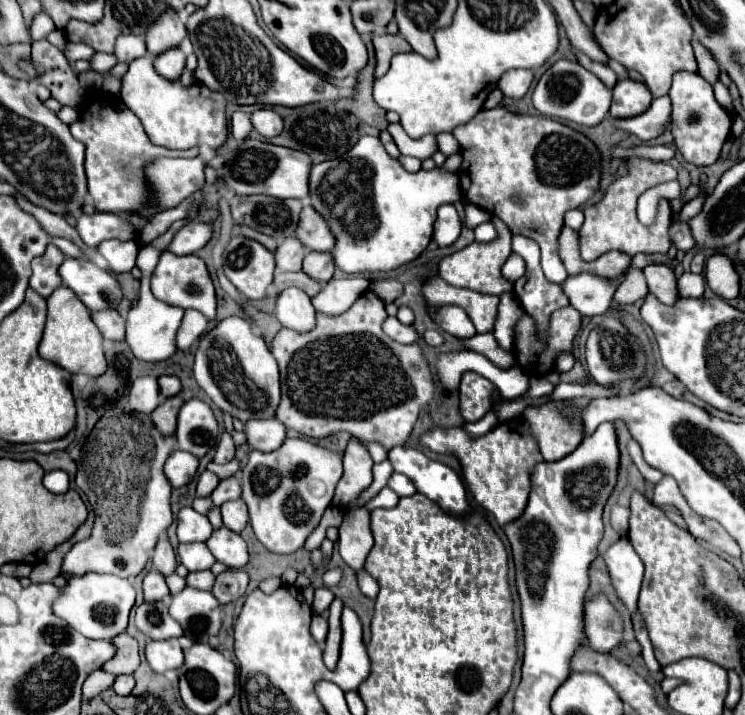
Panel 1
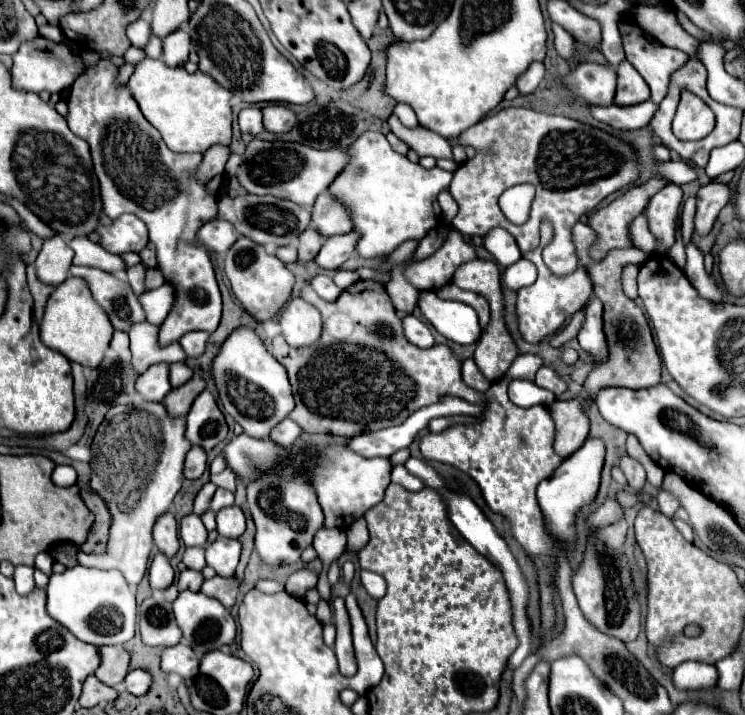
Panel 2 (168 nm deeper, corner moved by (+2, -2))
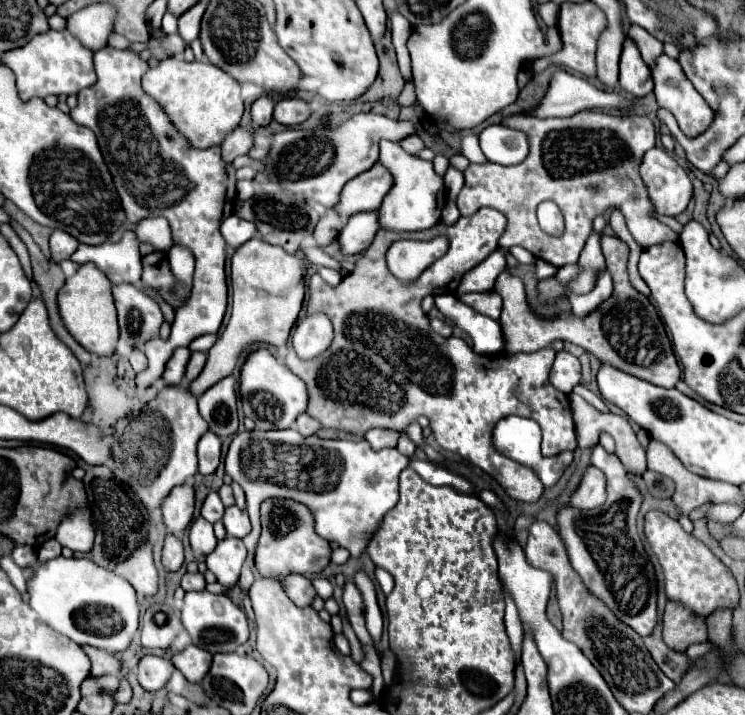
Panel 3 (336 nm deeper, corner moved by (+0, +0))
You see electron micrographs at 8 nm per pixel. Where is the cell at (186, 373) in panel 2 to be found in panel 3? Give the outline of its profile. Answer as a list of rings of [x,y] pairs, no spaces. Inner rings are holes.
[[[192,352],[190,362],[188,362],[188,366],[186,366],[186,378],[184,378],[182,382],[190,384],[190,382],[192,382],[192,380],[202,372],[204,362],[206,362],[206,354],[202,354],[202,352]]]

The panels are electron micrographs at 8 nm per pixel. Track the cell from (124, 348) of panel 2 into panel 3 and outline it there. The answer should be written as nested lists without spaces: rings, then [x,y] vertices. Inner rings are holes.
[[[132,350],[132,354],[128,356],[128,362],[132,364],[132,368],[136,372],[142,372],[146,368],[146,356],[144,356],[142,350]]]

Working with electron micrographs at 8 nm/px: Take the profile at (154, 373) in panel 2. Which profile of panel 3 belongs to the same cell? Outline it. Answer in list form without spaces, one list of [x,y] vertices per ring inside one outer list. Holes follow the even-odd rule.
[[[188,348],[174,350],[174,354],[166,362],[166,368],[164,368],[164,374],[162,374],[162,384],[164,386],[178,386],[178,382],[182,382],[188,358],[190,358],[190,350]]]

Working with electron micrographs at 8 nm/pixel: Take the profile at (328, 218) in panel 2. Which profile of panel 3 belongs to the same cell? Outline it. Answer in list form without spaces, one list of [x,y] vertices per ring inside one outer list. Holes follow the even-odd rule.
[[[374,164],[370,170],[358,174],[358,178],[346,182],[334,210],[338,210],[338,216],[344,220],[350,218],[350,214],[360,214],[362,210],[378,210],[390,186],[392,176],[388,170]]]

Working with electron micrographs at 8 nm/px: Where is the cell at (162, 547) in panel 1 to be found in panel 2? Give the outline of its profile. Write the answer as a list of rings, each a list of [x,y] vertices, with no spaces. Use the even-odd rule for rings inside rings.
[[[166,512],[166,514],[162,514],[156,520],[154,542],[156,542],[158,550],[164,552],[168,558],[172,558],[178,552],[178,546],[180,546],[180,540],[178,540],[178,522],[176,522],[172,512]]]

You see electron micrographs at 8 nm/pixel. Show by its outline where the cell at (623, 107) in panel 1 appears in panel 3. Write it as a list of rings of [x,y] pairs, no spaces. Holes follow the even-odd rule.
[[[626,38],[622,58],[620,58],[620,88],[632,96],[632,98],[642,98],[652,92],[652,78],[650,78],[650,68],[642,60],[636,44]]]

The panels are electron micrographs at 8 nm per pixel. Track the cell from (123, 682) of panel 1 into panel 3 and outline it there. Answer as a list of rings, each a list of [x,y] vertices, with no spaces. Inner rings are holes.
[[[144,656],[140,662],[138,662],[138,668],[136,668],[136,676],[138,676],[138,682],[144,690],[148,692],[156,692],[160,690],[170,674],[174,672],[176,668],[172,666],[170,660],[166,658],[158,658],[158,656]]]

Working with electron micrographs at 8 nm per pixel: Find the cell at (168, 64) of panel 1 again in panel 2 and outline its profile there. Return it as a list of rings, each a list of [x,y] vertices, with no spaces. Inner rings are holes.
[[[178,28],[164,38],[164,62],[172,66],[184,66],[188,54],[190,54],[190,36],[186,30]]]

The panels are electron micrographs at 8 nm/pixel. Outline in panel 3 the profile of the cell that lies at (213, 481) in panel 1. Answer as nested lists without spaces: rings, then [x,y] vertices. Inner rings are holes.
[[[210,492],[202,504],[202,510],[200,510],[202,518],[206,518],[208,522],[216,522],[222,518],[224,514],[224,504],[220,502],[220,496],[216,492]]]

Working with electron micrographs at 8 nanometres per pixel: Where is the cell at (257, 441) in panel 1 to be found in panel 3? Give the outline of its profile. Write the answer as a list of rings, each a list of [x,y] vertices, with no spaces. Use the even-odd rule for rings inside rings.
[[[300,414],[292,428],[298,430],[302,436],[312,436],[312,434],[316,434],[316,430],[320,430],[320,424],[314,418],[310,418],[308,414]]]

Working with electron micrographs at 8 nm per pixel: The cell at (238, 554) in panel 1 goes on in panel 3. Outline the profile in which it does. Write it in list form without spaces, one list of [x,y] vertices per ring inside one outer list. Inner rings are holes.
[[[226,536],[216,544],[216,548],[206,556],[206,566],[222,586],[234,586],[240,578],[242,564],[246,560],[246,546],[242,540]]]

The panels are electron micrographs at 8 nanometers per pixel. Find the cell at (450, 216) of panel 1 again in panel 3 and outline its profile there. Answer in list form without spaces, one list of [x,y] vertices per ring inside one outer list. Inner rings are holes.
[[[450,166],[450,168],[446,170],[444,184],[446,184],[446,190],[448,190],[448,198],[450,198],[450,200],[456,200],[458,192],[460,192],[462,186],[464,186],[464,176],[462,176],[462,172],[458,172],[456,168]]]

